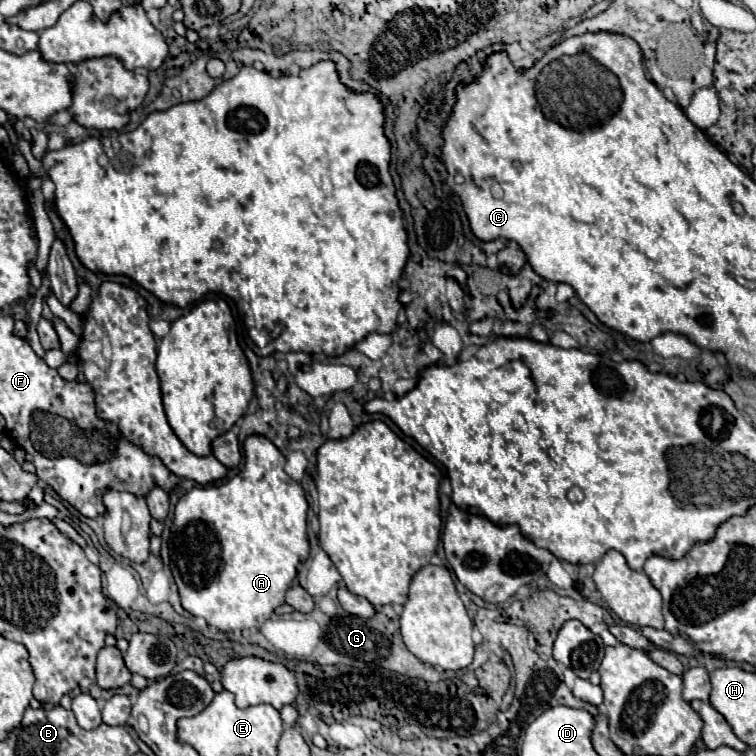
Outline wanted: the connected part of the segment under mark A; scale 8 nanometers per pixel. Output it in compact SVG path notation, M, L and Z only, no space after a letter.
M248 436L242 444L244 448L244 468L232 476L230 480L222 482L222 484L212 484L212 486L194 486L190 492L186 492L176 508L174 508L174 520L172 520L172 526L170 526L170 570L172 570L172 576L176 580L176 586L178 586L178 592L180 592L180 600L182 600L182 606L192 614L192 616L200 616L204 618L210 626L222 630L222 632L234 632L234 630L248 630L248 628L260 628L274 612L276 606L284 604L284 594L286 590L290 588L290 584L294 582L296 578L296 568L305 557L308 557L310 553L310 544L307 536L306 519L308 512L308 502L304 498L304 490L302 486L292 480L284 466L286 466L286 456L270 442L270 440L264 440L264 436Z

